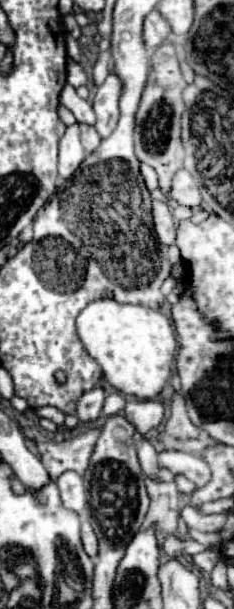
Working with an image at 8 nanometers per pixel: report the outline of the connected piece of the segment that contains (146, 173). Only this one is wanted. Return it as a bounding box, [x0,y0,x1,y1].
[141,164,157,192]

